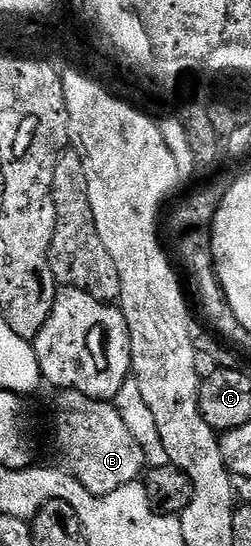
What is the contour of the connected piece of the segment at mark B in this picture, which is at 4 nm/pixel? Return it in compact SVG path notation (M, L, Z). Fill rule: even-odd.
M62 391L54 403L54 439L66 458L65 466L93 495L107 495L124 485L135 482L147 470L145 453L132 437L132 432L124 425L124 420L113 402L93 399L79 391Z

